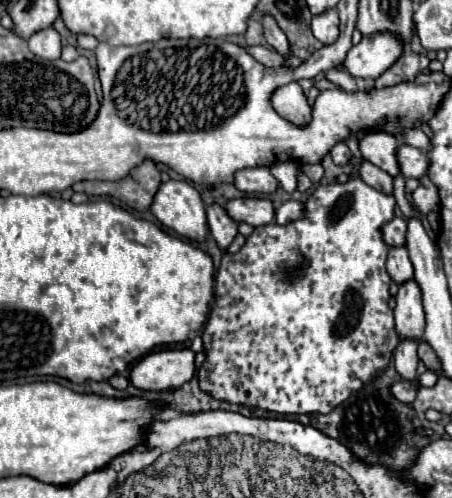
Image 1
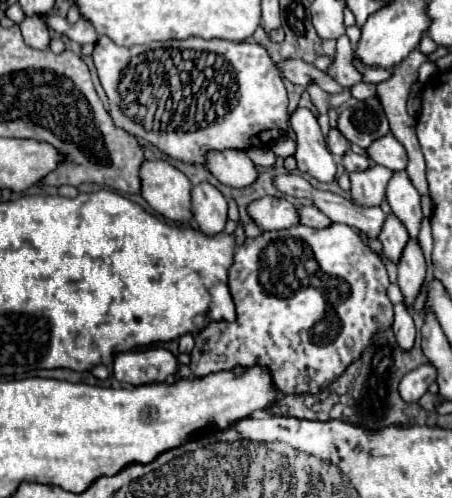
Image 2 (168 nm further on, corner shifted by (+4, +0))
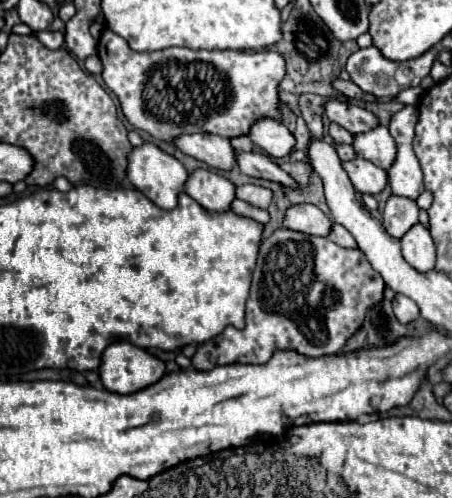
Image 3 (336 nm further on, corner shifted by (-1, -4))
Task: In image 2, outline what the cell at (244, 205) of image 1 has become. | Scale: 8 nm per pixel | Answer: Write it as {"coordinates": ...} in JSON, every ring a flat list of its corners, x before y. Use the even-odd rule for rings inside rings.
{"coordinates":[[264,196,248,206,250,216,262,230,284,230,298,226,298,208,286,198]]}

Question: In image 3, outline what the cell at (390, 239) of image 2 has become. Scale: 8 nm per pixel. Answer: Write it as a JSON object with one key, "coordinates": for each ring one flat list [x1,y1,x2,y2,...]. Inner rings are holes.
{"coordinates":[[391,196,383,210,383,226,389,236,399,240,417,224,417,216,419,216,419,208,413,200]]}

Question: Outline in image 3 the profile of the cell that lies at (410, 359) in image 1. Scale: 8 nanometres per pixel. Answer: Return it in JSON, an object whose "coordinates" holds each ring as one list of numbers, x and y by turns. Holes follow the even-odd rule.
{"coordinates":[[399,294,399,296,393,300,393,312,395,312,395,316,397,316,397,320,399,320,401,324,409,324,409,322,415,322,415,320,419,318,419,308,417,308,417,304,415,304,411,298,403,296,403,294]]}

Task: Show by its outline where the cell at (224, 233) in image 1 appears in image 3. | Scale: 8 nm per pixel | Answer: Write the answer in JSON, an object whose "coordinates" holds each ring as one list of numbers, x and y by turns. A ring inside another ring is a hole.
{"coordinates":[[199,168,189,176,185,192,199,206,217,214,231,210,231,202,235,200,235,186,227,178,205,168]]}

